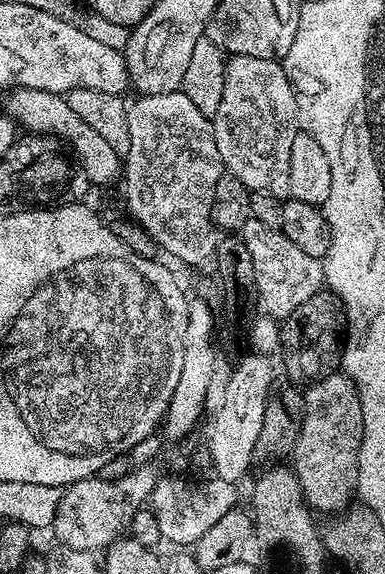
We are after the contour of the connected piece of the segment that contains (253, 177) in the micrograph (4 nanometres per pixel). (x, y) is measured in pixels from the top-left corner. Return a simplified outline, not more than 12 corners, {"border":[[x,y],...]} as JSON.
{"border":[[233,54],[211,115],[220,161],[283,199],[298,133],[277,59]]}

